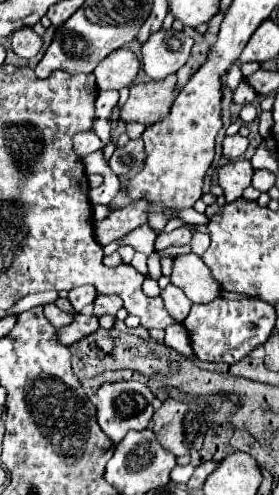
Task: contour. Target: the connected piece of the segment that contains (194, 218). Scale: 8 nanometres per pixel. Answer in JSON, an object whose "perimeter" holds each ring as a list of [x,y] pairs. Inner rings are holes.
{"perimeter":[[[194,208],[192,210],[180,210],[180,214],[176,214],[176,218],[180,218],[186,224],[208,224],[208,216],[198,214]]]}

